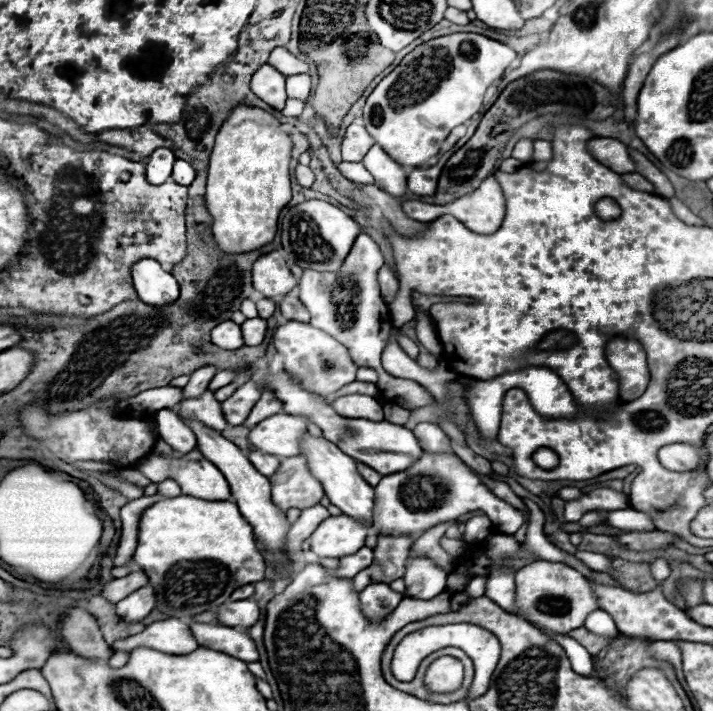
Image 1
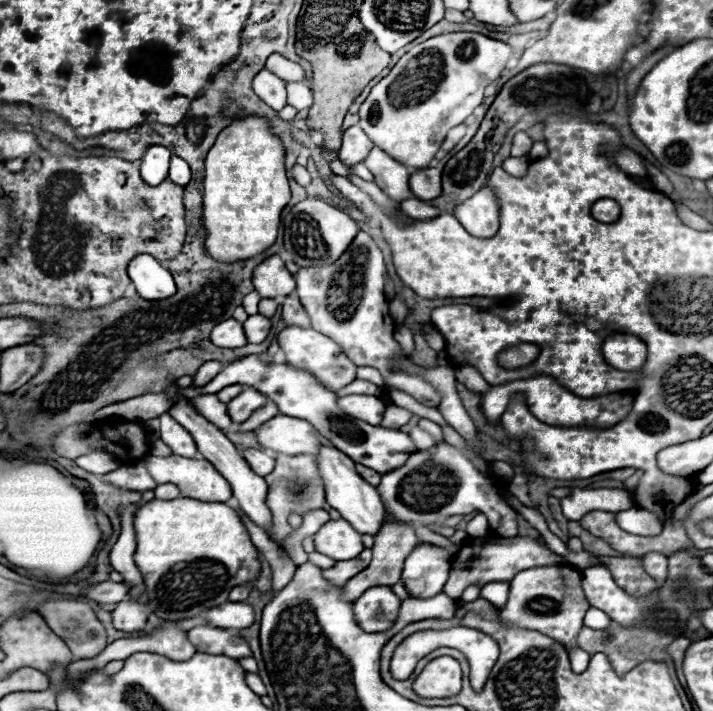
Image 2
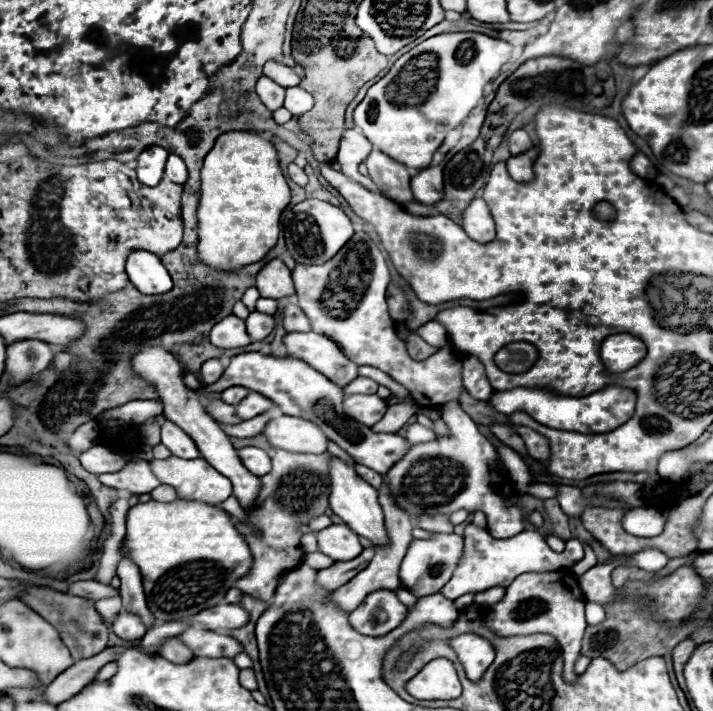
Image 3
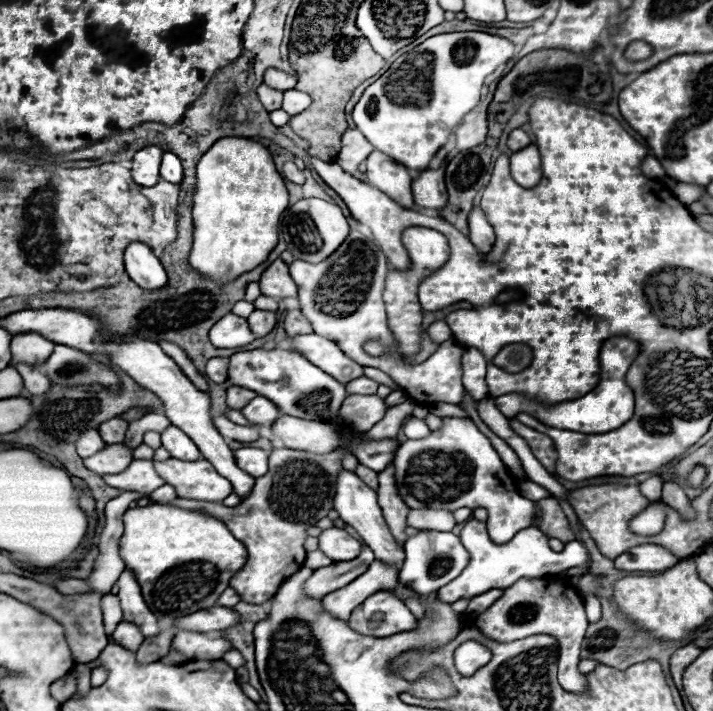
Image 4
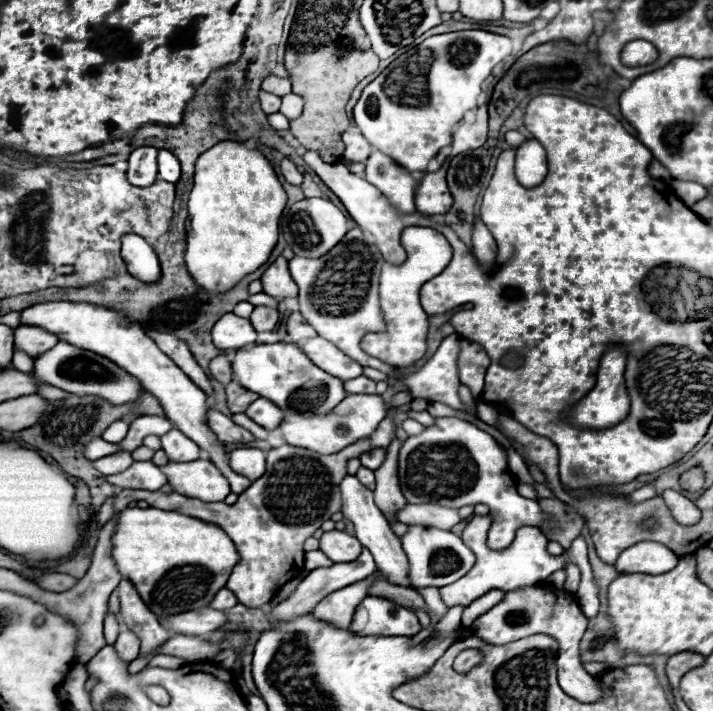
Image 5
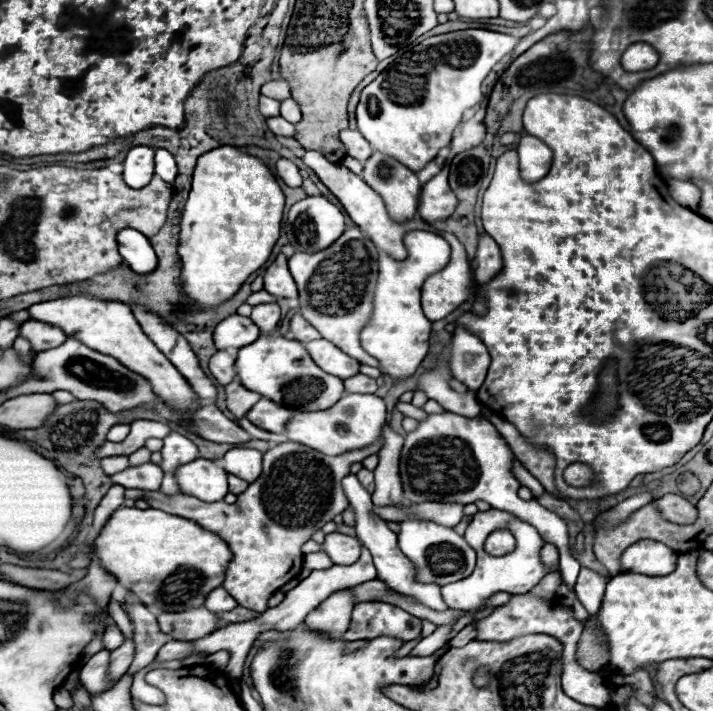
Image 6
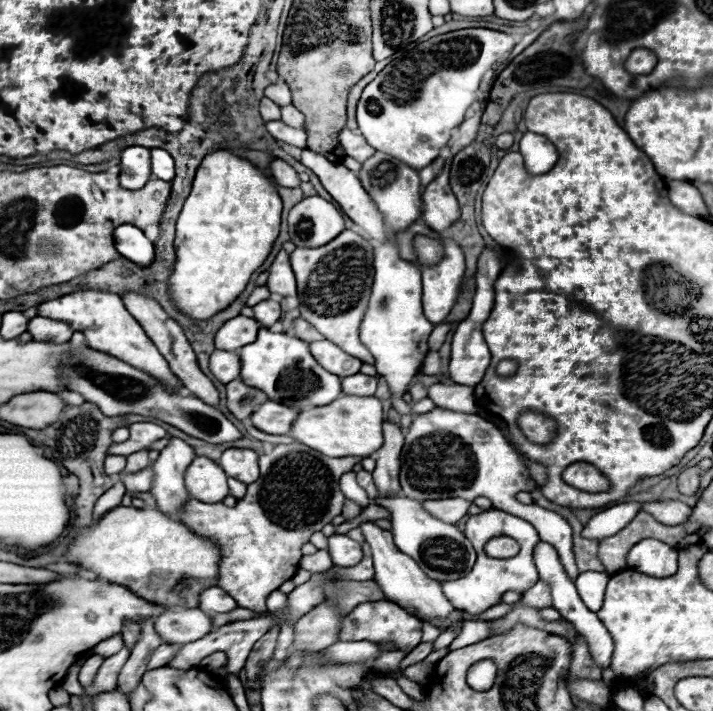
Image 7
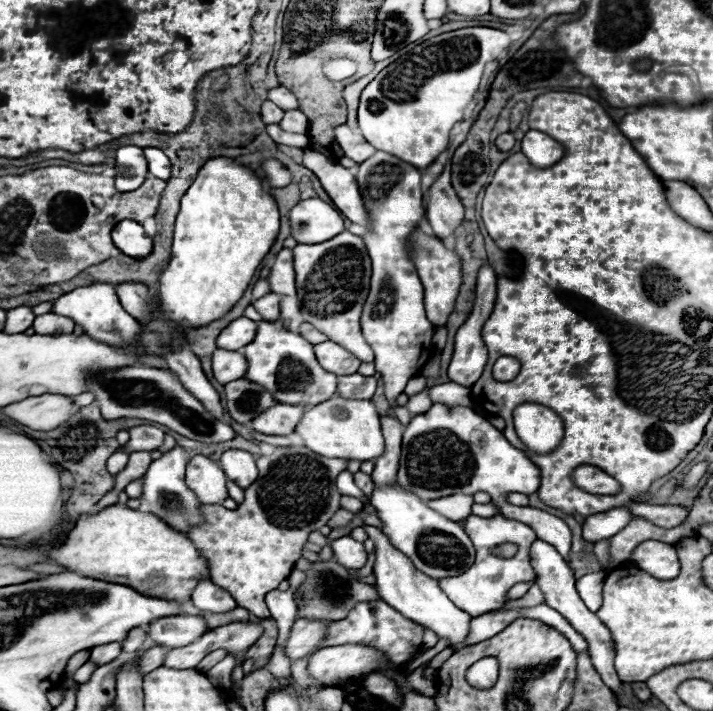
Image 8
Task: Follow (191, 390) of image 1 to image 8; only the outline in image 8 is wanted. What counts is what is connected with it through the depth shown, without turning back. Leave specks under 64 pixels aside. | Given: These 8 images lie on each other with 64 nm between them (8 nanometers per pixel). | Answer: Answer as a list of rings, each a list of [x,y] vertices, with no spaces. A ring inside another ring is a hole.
[[[216,350],[212,356],[212,372],[220,384],[228,384],[238,380],[246,372],[246,358],[242,352],[236,350]]]

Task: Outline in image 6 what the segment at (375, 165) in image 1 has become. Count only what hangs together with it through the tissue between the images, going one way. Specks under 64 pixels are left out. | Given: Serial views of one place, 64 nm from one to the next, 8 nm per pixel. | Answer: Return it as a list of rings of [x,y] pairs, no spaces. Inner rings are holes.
[[[374,152],[364,164],[362,178],[382,196],[388,214],[394,220],[408,220],[396,216],[396,210],[406,210],[406,214],[412,216],[412,210],[418,208],[420,182],[412,170],[408,170],[394,158]]]

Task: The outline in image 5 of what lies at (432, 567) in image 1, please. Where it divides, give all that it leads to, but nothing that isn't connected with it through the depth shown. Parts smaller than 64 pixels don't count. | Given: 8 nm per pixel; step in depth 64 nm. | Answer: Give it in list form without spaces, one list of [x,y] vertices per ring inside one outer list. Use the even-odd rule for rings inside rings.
[[[408,526],[408,532],[402,536],[402,548],[408,556],[408,580],[414,588],[442,588],[462,578],[474,566],[474,554],[464,546],[462,538],[450,530],[426,528],[426,526]]]

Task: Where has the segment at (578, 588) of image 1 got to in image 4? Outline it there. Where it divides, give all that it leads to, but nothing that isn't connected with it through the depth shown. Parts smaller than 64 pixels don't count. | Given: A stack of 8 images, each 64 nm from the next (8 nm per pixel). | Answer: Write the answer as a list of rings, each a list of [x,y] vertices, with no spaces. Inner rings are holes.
[[[556,576],[542,578],[522,578],[504,590],[504,596],[494,602],[486,612],[476,618],[476,626],[496,642],[510,642],[526,638],[532,634],[550,634],[560,644],[560,662],[558,662],[558,680],[568,692],[582,692],[586,688],[586,676],[578,672],[580,662],[580,644],[584,640],[588,620],[584,612],[584,602],[576,586],[570,584],[570,578],[558,580]]]

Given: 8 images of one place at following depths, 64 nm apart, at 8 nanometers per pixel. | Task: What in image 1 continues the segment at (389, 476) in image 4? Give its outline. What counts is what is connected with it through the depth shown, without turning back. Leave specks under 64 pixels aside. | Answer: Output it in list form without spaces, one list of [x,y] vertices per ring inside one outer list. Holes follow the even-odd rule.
[[[378,536],[374,562],[354,576],[354,588],[360,592],[370,584],[390,584],[392,580],[402,578],[414,540],[414,536]]]

